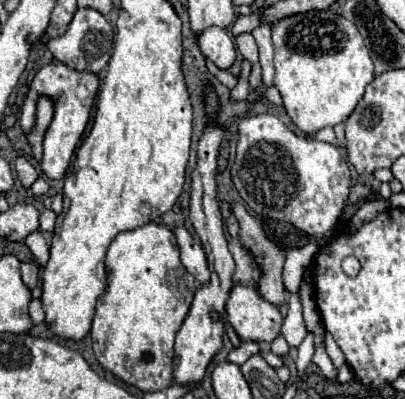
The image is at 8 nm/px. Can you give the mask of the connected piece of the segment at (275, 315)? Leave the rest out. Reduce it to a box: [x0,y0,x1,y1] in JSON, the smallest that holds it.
[227,284,283,344]

